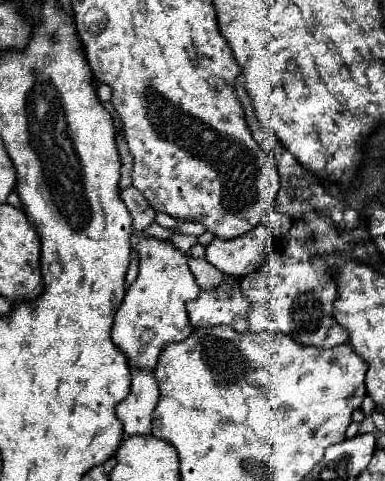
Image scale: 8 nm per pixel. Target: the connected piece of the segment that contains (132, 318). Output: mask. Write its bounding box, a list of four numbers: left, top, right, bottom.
[111,236,201,370]

